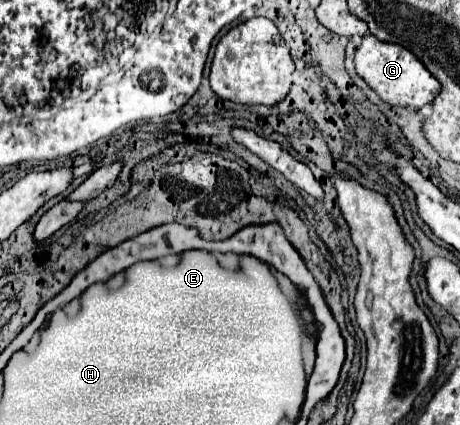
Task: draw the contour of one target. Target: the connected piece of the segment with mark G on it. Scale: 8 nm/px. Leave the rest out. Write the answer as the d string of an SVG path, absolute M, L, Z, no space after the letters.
M365 35L363 43L355 51L355 69L361 79L389 105L401 105L421 109L431 103L439 93L439 81L425 69L411 51L397 43L383 43L373 35Z

